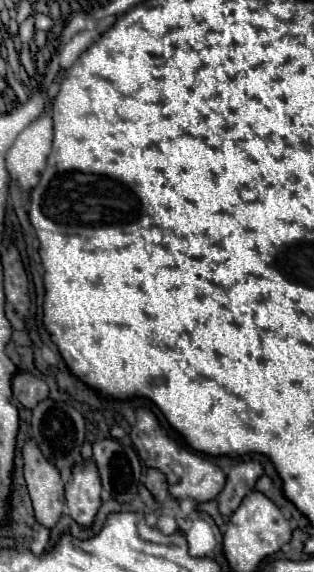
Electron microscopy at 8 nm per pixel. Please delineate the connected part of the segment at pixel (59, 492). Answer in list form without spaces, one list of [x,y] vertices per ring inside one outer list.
[[[25,441],[23,449],[23,471],[27,489],[33,501],[35,517],[41,525],[53,527],[63,515],[63,479],[43,455],[41,449],[29,441]]]

